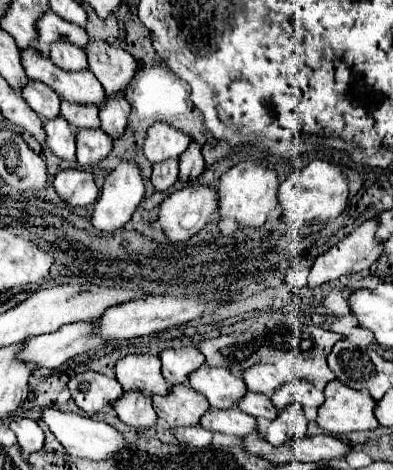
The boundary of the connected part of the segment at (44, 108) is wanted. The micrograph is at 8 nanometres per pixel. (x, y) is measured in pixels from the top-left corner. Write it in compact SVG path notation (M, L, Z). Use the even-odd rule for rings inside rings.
M30 80L26 92L22 92L22 98L40 118L52 120L60 114L60 100L58 96L54 96L54 90L46 88L46 84L38 84L36 80Z

